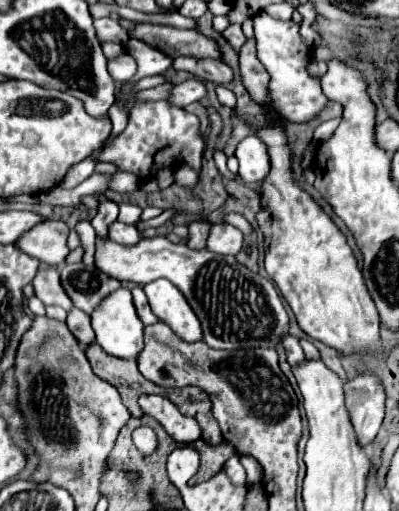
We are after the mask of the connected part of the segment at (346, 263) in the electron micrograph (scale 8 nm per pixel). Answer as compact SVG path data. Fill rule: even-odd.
M247 39L246 45L240 49L238 65L240 81L250 99L262 105L266 115L272 119L268 125L256 131L270 155L270 171L262 181L260 211L256 213L258 227L264 235L266 273L278 285L282 297L288 301L300 329L306 335L338 349L340 353L362 353L368 349L380 351L382 343L378 331L378 311L366 289L354 251L350 249L346 235L294 179L292 149L288 145L286 129L280 123L282 117L272 109L272 101L268 97L270 77L264 65L260 65L256 53L256 40Z

